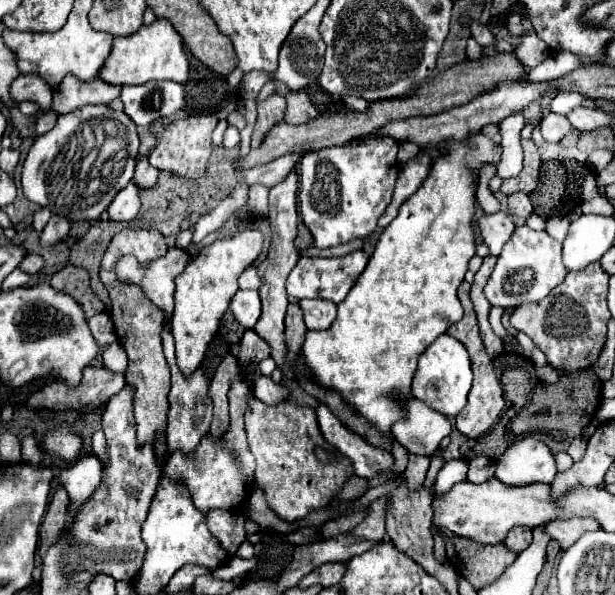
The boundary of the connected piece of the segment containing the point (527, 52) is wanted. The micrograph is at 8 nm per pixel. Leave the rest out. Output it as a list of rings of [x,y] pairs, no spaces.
[[[525,16],[525,26],[529,28],[529,34],[523,36],[523,40],[519,42],[519,46],[515,49],[508,49],[508,43],[500,40],[497,42],[497,51],[498,52],[515,52],[525,66],[533,68],[537,64],[541,64],[547,56],[549,56],[549,48],[547,44],[535,34],[535,28],[531,26],[531,18]]]

